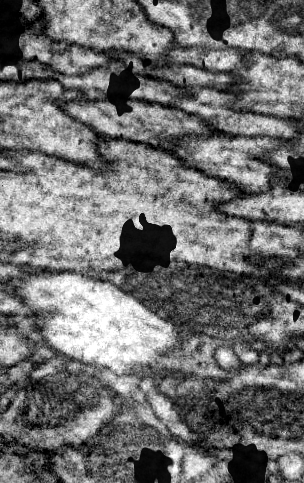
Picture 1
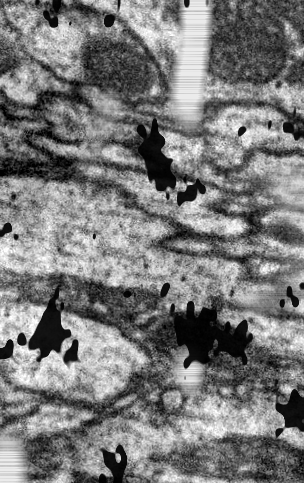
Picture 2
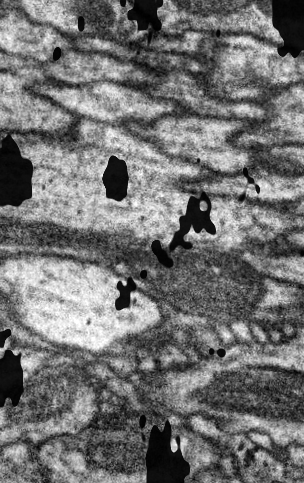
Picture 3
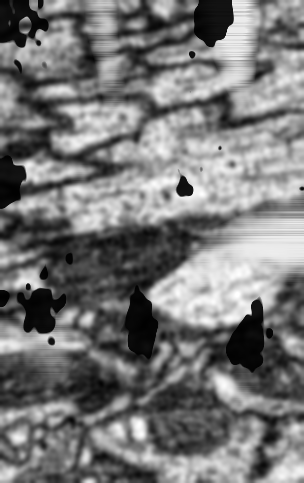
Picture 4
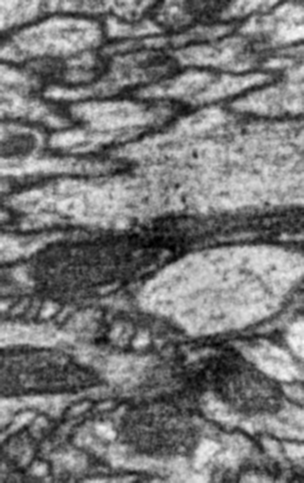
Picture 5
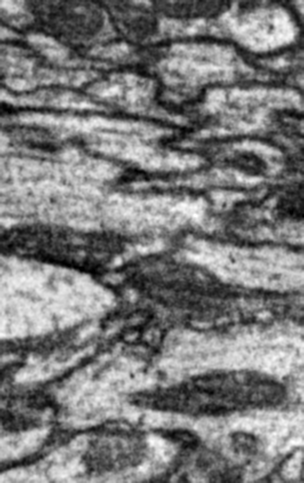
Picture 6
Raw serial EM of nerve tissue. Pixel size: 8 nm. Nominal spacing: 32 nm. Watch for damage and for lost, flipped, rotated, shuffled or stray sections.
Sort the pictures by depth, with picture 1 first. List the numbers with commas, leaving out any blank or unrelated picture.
1, 4, 3, 5, 2, 6

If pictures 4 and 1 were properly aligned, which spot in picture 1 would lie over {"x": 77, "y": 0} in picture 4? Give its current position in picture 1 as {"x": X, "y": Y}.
{"x": 236, "y": 35}

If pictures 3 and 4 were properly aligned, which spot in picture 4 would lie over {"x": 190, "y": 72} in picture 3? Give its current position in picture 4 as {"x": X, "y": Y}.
{"x": 116, "y": 53}

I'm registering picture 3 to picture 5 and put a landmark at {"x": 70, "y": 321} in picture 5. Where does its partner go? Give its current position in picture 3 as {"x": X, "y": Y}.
{"x": 217, "y": 339}

